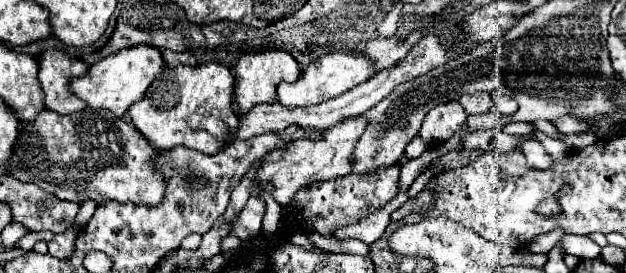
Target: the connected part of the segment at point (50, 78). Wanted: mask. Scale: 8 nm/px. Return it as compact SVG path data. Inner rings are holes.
M46 50L38 56L40 72L38 80L44 90L44 104L48 110L58 114L76 114L86 108L86 102L78 100L78 96L70 88L70 78L88 74L90 66L78 58L70 58L58 50Z

